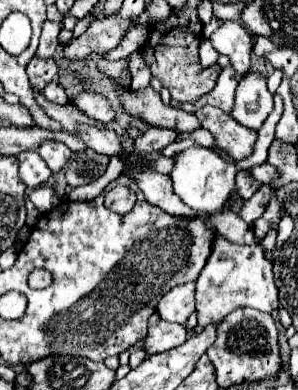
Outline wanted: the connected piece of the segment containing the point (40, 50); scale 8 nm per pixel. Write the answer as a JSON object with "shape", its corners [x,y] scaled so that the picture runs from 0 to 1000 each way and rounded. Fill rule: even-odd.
{"shape":[[[151,54],[138,105],[131,105],[131,121],[124,121],[124,146],[178,146],[185,141],[185,126],[198,115],[191,90],[198,90],[198,64]]]}

